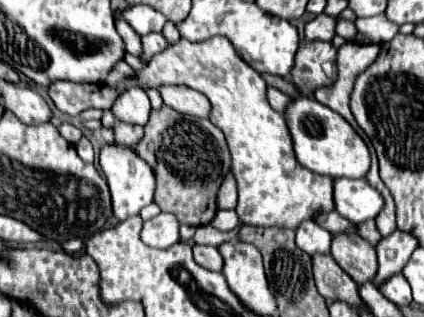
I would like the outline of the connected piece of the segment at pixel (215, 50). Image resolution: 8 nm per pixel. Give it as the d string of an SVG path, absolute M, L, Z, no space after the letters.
M212 37L202 43L180 39L162 53L156 53L148 67L136 73L134 81L124 81L116 89L104 85L76 85L72 81L54 81L48 95L66 115L78 115L84 109L110 109L112 101L130 87L160 87L166 83L186 85L204 93L212 103L210 121L222 129L232 155L232 173L238 183L238 217L244 225L298 229L302 221L316 219L320 213L334 211L334 179L314 173L300 165L294 153L294 141L284 121L266 101L264 79L240 59L226 37Z

